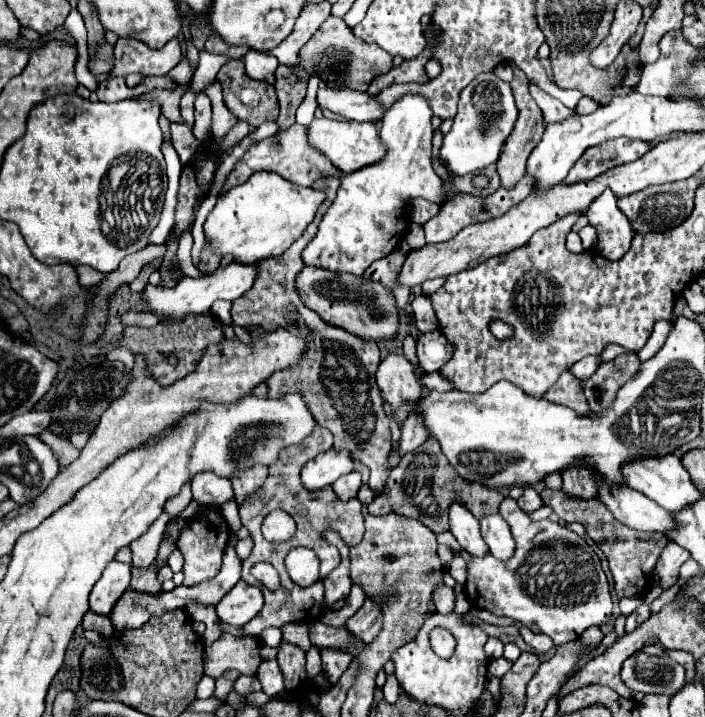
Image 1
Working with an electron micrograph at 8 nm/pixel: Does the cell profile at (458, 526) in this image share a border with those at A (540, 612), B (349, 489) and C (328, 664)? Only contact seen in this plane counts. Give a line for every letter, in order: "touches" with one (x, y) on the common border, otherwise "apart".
A: touches (476, 555)
B: apart
C: apart

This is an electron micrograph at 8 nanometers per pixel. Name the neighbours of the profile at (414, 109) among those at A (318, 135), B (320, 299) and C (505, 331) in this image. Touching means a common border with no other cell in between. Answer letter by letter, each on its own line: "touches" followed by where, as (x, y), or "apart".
A: touches (378, 159)
B: touches (333, 271)
C: apart

